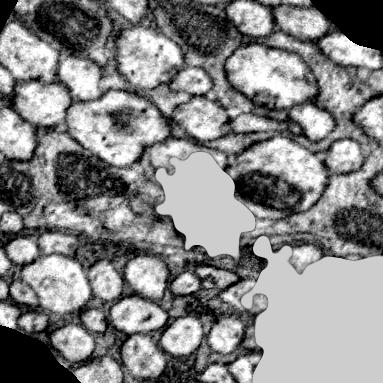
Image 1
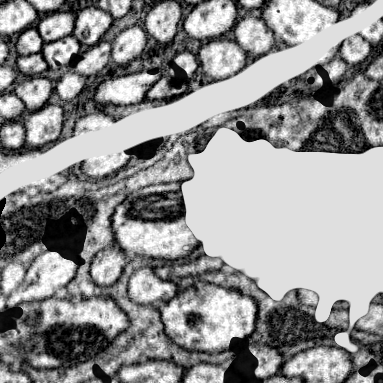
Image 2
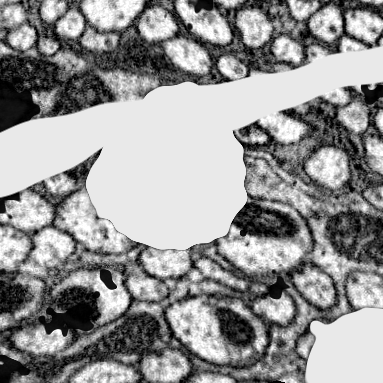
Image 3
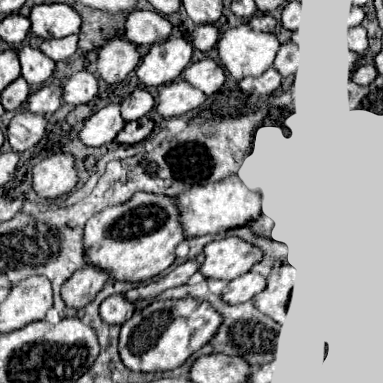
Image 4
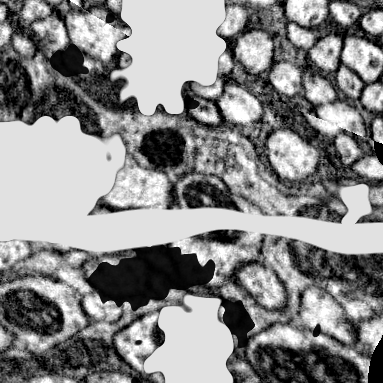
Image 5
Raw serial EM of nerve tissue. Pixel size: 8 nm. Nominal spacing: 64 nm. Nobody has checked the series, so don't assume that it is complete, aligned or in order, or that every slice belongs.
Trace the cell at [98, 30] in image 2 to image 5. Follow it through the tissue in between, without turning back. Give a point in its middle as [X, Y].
[326, 55]

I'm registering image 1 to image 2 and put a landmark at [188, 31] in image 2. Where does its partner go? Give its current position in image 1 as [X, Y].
[161, 315]

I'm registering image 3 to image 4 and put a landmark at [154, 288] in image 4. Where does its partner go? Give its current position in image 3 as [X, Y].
[228, 278]

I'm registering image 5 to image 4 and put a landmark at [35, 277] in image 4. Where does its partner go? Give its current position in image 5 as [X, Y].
[321, 291]

